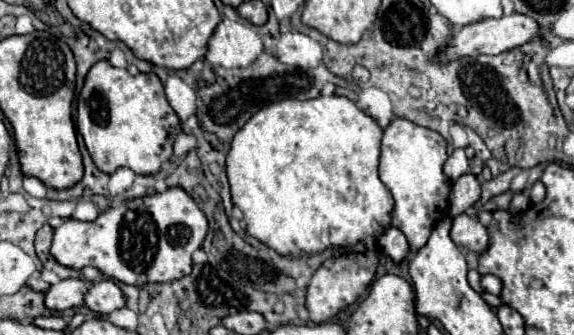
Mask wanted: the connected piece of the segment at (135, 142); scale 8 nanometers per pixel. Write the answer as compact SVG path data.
M107 60L91 66L85 86L77 100L77 128L85 140L85 146L101 172L111 174L121 166L131 168L135 174L155 174L165 160L173 154L173 140L181 132L181 122L173 108L167 104L163 84L155 74L131 76L123 68L113 68Z

